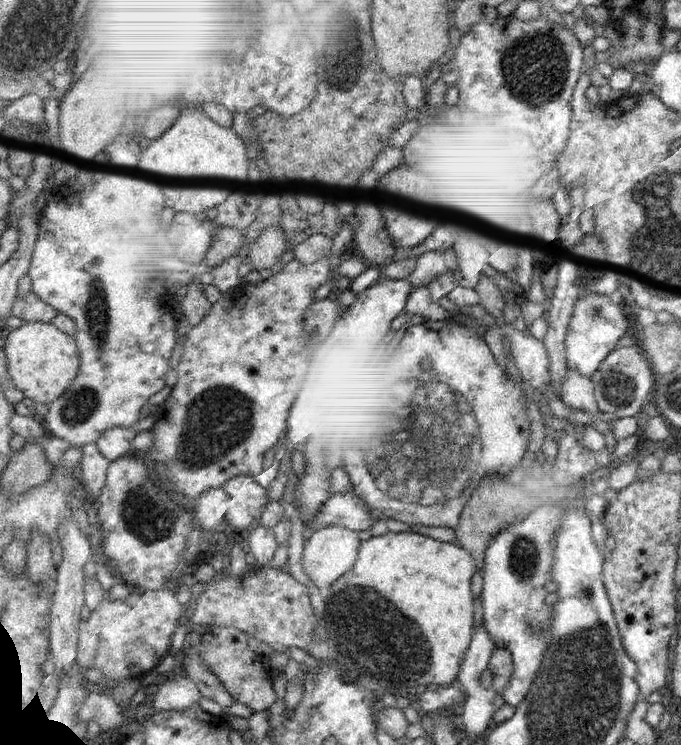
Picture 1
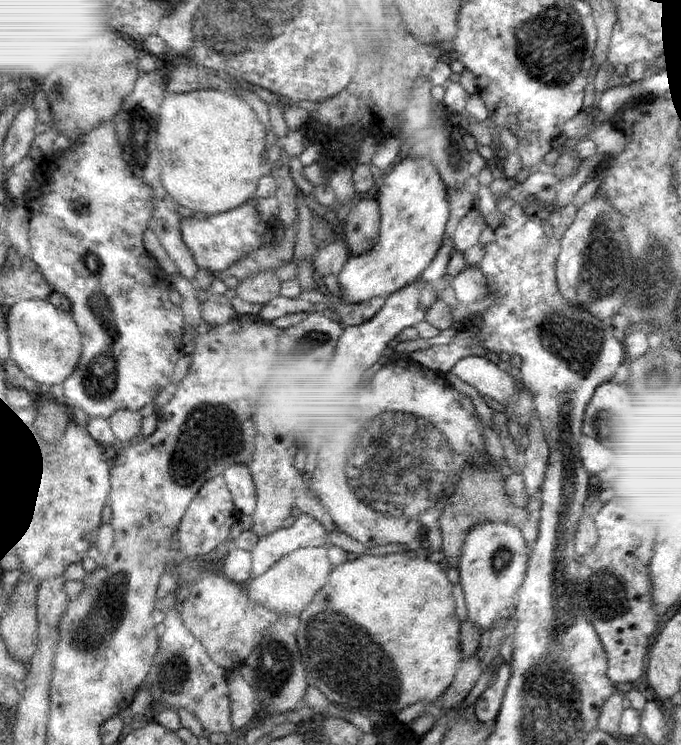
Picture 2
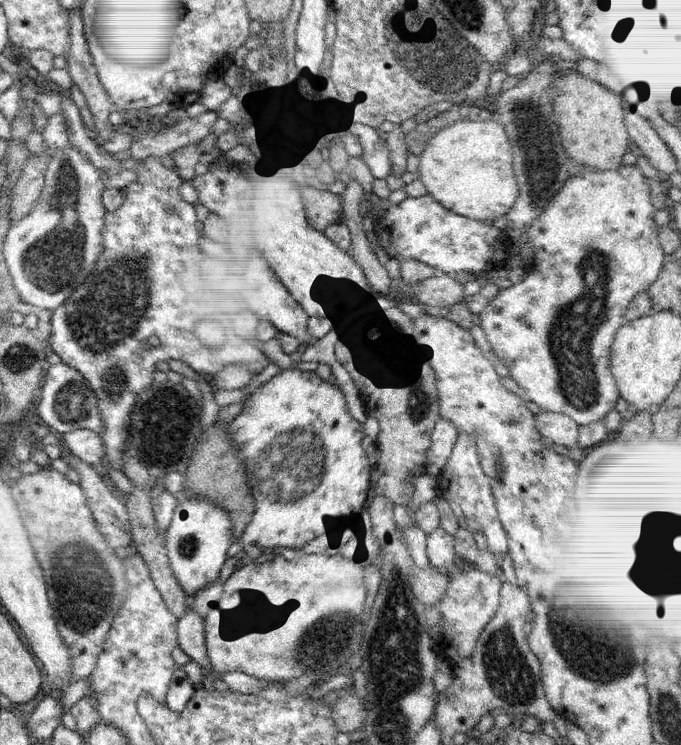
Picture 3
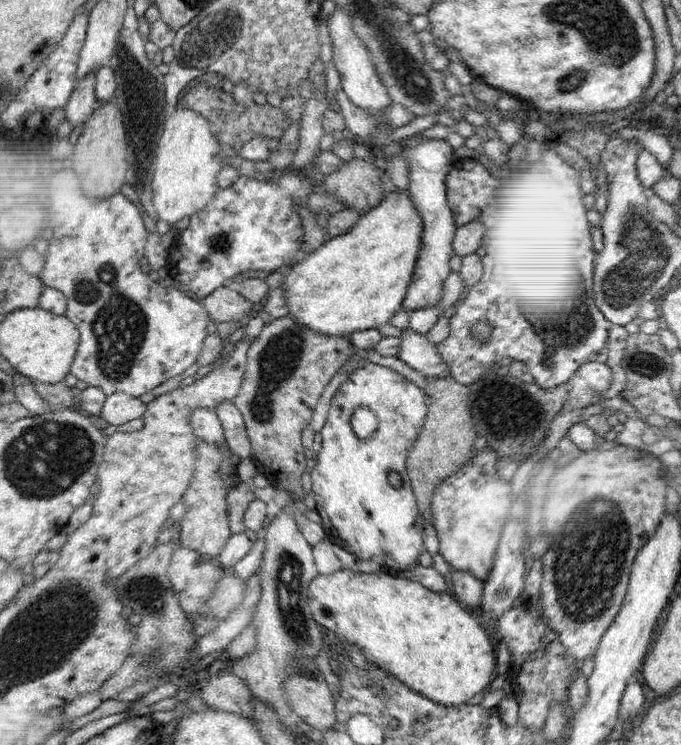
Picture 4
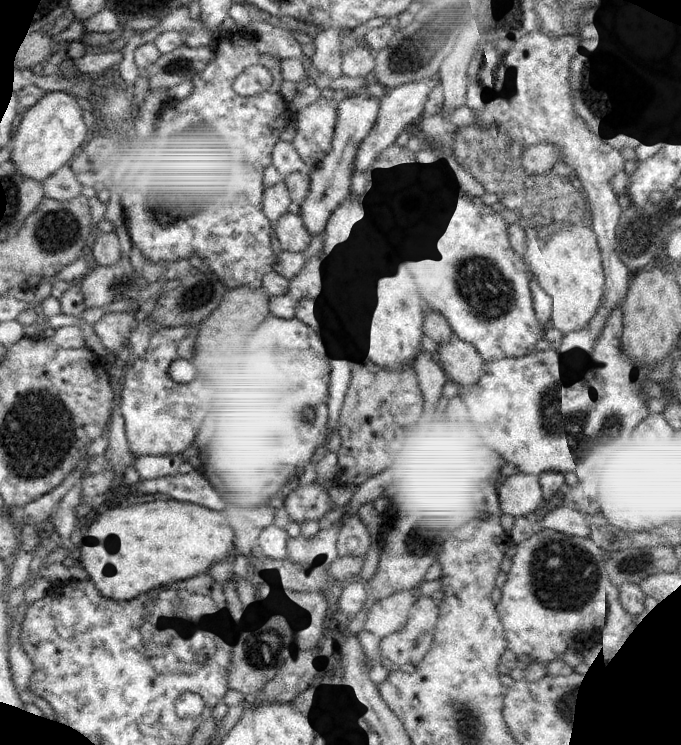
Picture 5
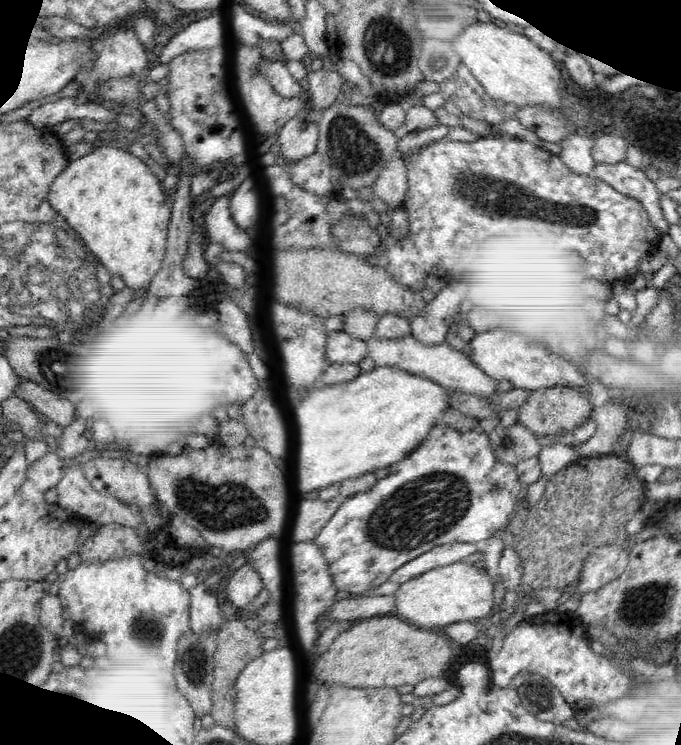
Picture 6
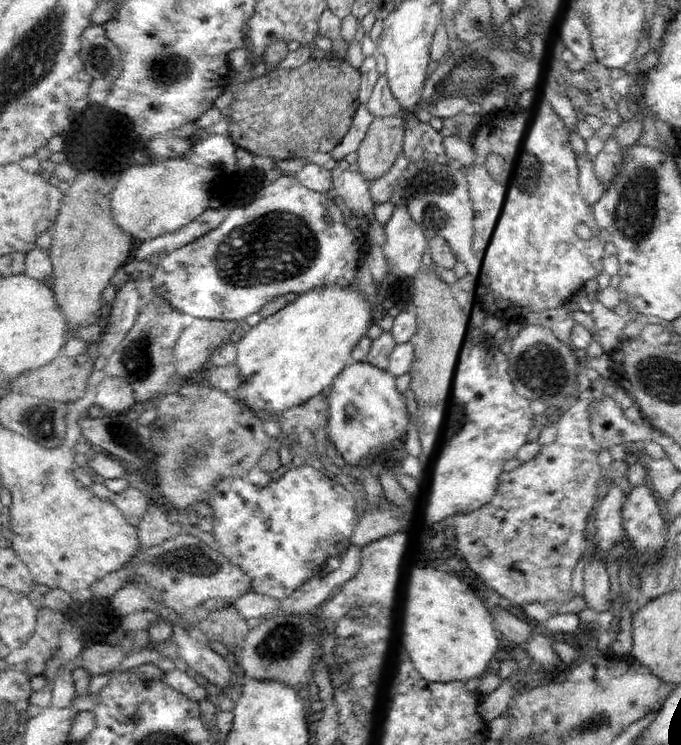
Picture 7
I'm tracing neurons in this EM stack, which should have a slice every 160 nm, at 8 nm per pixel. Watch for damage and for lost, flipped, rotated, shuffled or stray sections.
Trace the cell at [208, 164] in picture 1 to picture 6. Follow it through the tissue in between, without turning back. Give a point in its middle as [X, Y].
[456, 591]

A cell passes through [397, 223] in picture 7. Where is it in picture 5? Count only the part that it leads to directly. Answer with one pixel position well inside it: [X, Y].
[399, 105]

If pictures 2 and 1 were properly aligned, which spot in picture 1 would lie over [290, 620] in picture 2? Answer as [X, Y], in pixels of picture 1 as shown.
[315, 601]

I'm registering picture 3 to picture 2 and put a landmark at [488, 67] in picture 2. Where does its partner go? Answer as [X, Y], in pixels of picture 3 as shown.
[203, 51]

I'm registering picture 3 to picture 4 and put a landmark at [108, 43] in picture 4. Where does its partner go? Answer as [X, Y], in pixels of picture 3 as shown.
[587, 42]

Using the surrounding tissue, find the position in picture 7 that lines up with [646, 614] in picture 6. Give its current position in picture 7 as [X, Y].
[247, 12]

